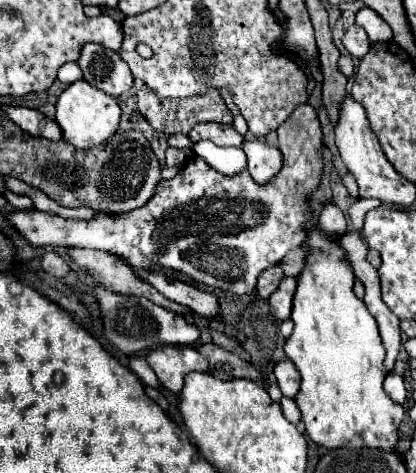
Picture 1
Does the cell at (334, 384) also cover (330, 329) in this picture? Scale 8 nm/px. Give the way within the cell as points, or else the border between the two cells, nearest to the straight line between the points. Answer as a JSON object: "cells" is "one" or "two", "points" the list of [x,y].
{"cells":"one","points":[[335,357]]}

